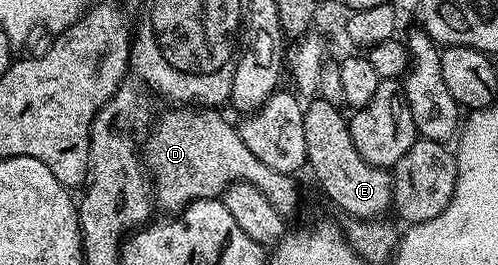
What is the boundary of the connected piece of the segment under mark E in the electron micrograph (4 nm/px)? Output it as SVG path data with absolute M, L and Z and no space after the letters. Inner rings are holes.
M312 99L304 105L307 168L312 169L321 191L342 212L349 213L349 218L358 221L383 218L387 214L384 212L393 208L392 174L387 169L368 165L366 159L358 155L358 147L354 147L354 139L350 139L348 117L340 112L341 106L323 99Z

